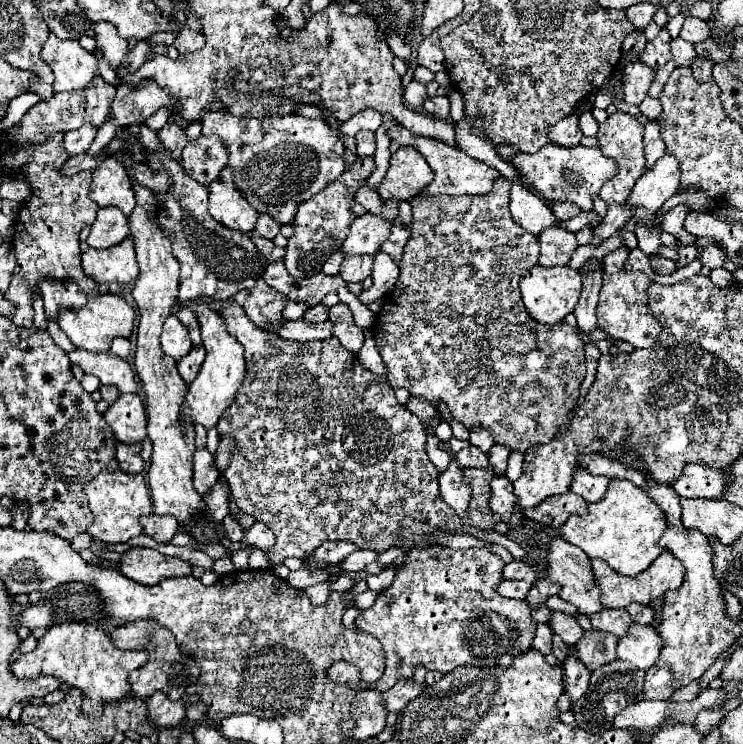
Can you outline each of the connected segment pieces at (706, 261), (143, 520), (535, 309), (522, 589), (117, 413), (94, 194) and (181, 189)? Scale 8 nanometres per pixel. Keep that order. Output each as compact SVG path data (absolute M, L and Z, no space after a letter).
M716 245L702 247L702 251L698 253L698 259L700 259L702 267L708 267L708 269L716 269L716 267L724 267L726 265L726 255Z
M146 515L140 517L140 525L146 535L154 537L158 543L168 543L176 531L178 531L178 521L174 515Z
M536 265L528 271L528 275L520 281L520 291L522 291L522 301L530 317L534 317L540 323L554 325L560 323L568 313L574 311L580 299L580 289L582 289L582 275L570 267L542 267Z
M502 579L496 587L496 591L504 597L512 597L512 599L526 599L526 593L528 593L530 585L524 583L524 581L508 581L508 579Z
M138 393L120 395L104 413L106 423L114 431L114 437L122 443L134 445L146 439L144 425L144 403Z
M106 157L93 171L89 196L99 207L114 205L124 215L130 215L136 205L130 177L114 157Z
M140 125L138 141L144 147L144 161L146 165L158 173L166 171L172 179L168 191L156 193L156 205L160 205L158 213L150 213L156 219L158 227L172 237L172 255L180 263L180 293L178 303L188 303L196 299L214 299L226 301L236 295L240 289L252 289L258 277L264 275L264 265L268 263L260 249L236 229L228 229L216 223L216 219L208 213L208 189L206 185L194 181L180 165L178 159L172 157L164 145L160 145L156 131L148 125Z

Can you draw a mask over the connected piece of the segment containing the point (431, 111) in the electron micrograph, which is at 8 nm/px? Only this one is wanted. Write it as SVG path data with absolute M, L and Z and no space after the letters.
M430 97L424 101L424 111L436 119L444 119L444 121L450 121L450 103L448 103L448 97Z

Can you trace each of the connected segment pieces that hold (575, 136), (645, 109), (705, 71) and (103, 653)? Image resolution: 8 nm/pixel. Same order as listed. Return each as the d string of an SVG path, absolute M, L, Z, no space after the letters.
M568 115L562 121L558 121L552 127L552 131L548 131L548 137L554 145L560 145L560 147L580 145L582 131L580 131L580 125L578 125L578 115Z
M646 97L638 107L640 107L640 111L642 111L650 121L658 119L658 115L660 115L660 101L658 101L658 99Z
M696 57L696 61L692 63L692 67L690 67L690 69L692 69L694 79L696 79L698 83L708 83L708 81L712 81L712 67L714 67L714 63L712 63L712 61Z
M64 621L52 625L32 653L22 655L14 665L12 673L18 679L34 679L36 675L54 675L68 687L78 687L84 693L82 713L90 717L100 717L102 705L110 701L118 701L126 697L132 689L128 675L130 671L138 669L148 661L146 649L136 651L120 651L114 643L110 633L98 625L86 621Z

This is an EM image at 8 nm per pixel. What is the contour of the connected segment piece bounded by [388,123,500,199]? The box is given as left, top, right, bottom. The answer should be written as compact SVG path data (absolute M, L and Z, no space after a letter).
M396 123L390 131L388 131L388 137L392 143L398 143L398 145L410 145L414 149L418 149L426 163L430 165L430 169L434 171L434 181L430 185L426 185L416 197L438 197L438 195L484 195L492 189L492 181L496 177L500 177L500 173L486 165L484 161L478 161L478 159L472 159L470 155L466 155L460 147L452 147L440 139L434 139L434 137L420 137L420 135L412 135L408 129L404 129L404 125Z

